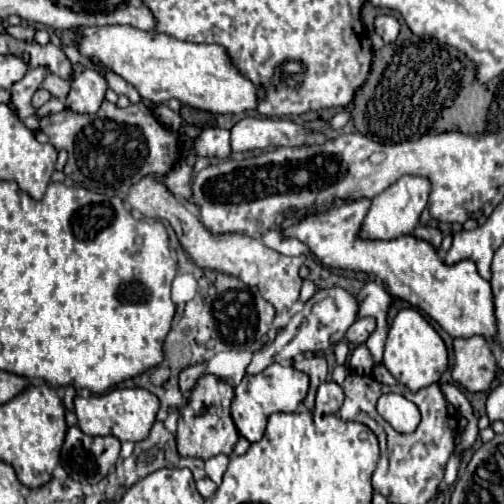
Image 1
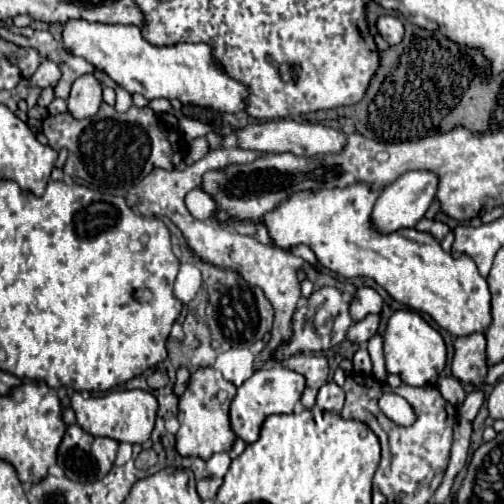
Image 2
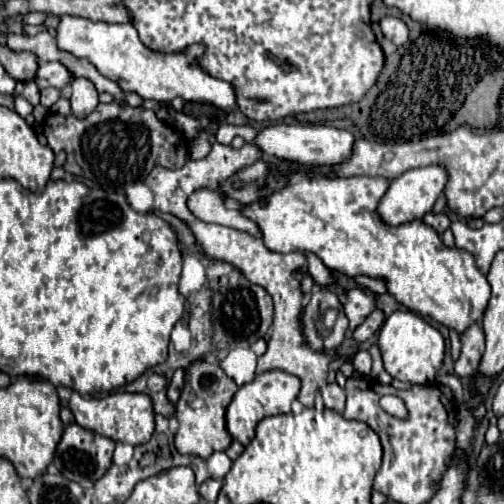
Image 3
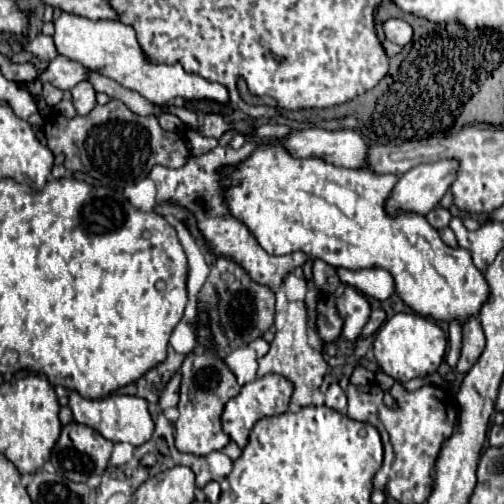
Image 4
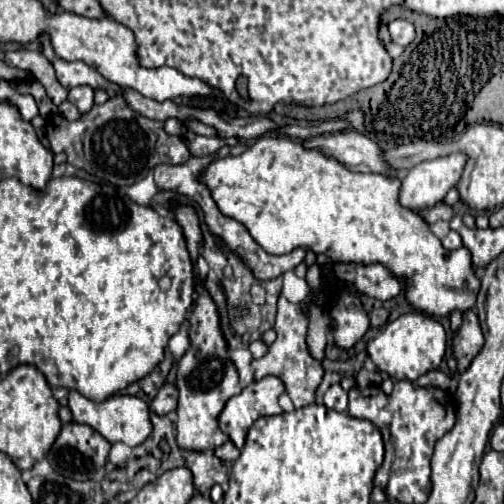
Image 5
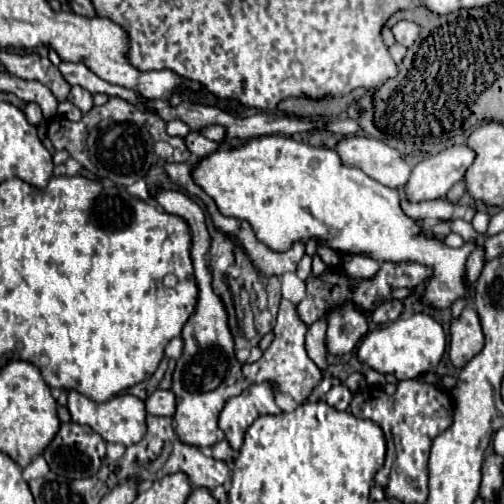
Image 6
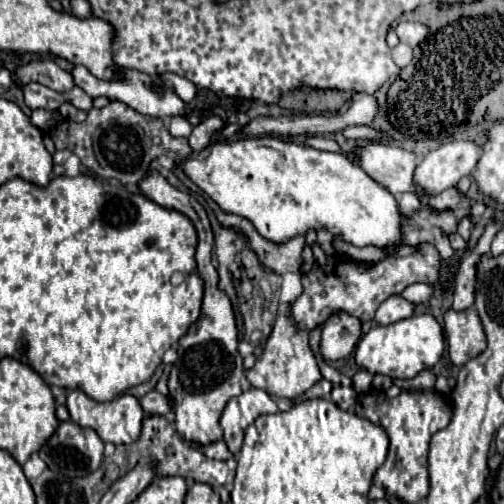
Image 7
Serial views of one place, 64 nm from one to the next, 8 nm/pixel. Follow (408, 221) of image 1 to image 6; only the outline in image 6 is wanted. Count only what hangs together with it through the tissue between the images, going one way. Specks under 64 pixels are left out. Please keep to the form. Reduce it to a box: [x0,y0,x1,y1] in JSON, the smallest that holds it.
[404,144,474,202]

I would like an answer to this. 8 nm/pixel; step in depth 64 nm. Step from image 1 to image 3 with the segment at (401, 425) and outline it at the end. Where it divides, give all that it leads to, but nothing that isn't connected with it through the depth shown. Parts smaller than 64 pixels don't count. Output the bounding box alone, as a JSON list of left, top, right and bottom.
[380,396,408,420]

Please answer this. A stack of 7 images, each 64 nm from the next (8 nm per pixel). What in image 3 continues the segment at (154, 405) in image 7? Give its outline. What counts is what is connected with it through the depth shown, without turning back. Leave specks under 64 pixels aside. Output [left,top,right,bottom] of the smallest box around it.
[168,368,184,402]

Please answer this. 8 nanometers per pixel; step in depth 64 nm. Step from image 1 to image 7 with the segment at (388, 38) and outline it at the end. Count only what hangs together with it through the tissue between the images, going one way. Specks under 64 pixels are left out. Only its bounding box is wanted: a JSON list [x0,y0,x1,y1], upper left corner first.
[396,22,428,46]

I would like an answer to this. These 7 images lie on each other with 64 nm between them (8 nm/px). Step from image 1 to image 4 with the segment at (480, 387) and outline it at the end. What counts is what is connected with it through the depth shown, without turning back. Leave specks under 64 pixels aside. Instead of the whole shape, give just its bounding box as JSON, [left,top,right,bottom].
[456,318,484,374]

